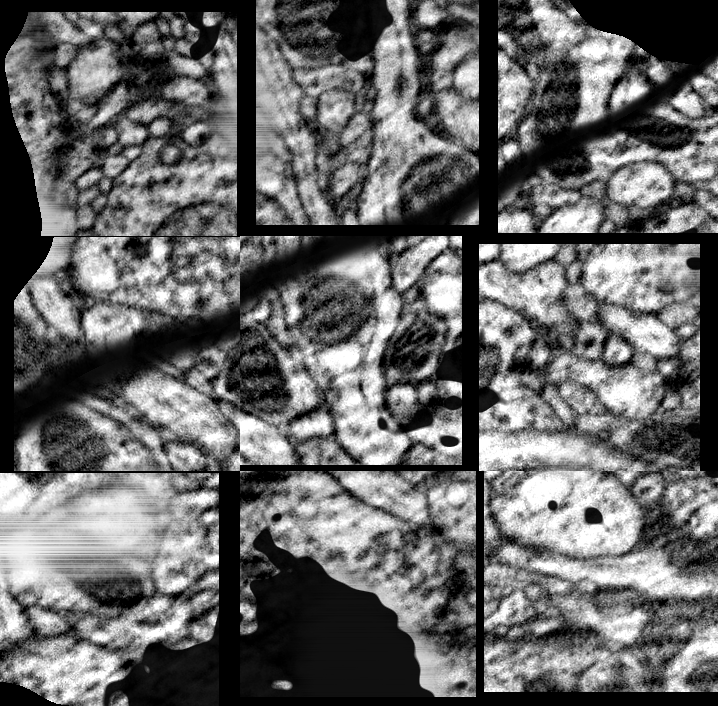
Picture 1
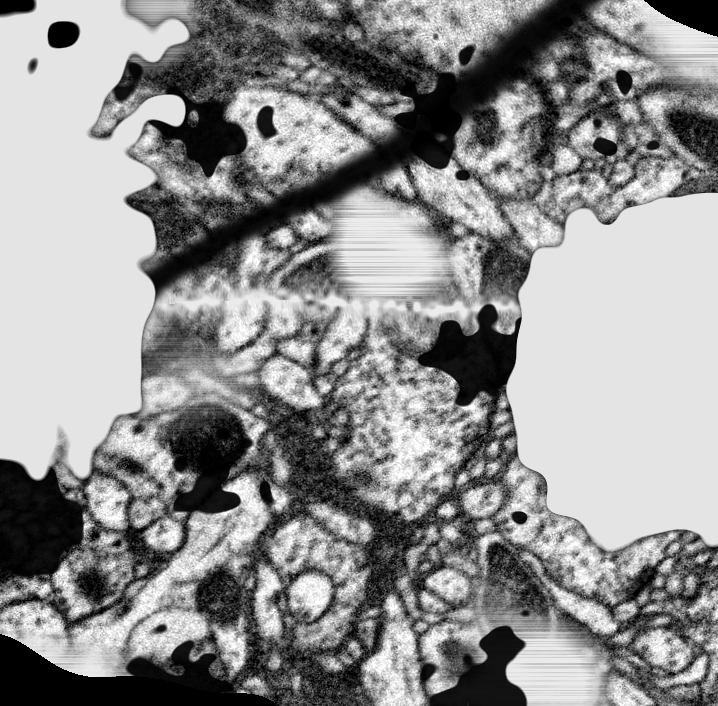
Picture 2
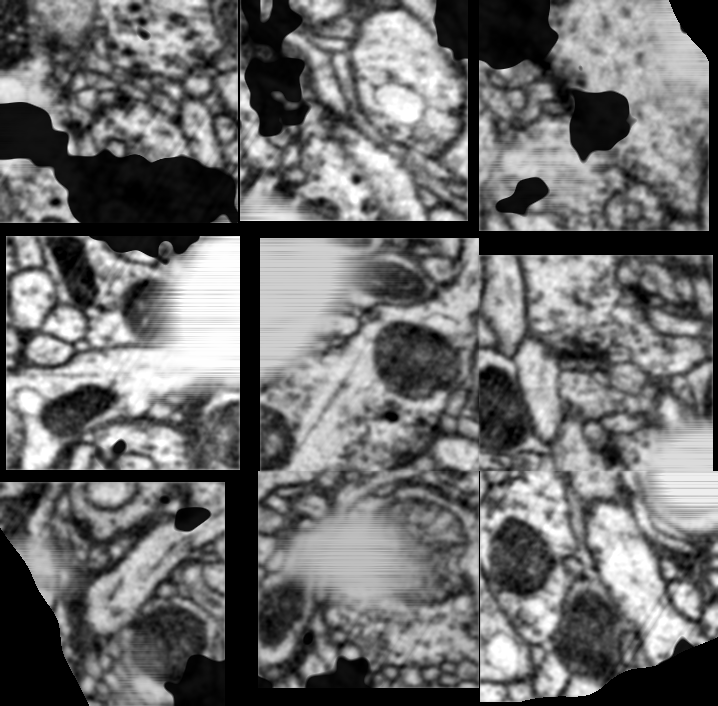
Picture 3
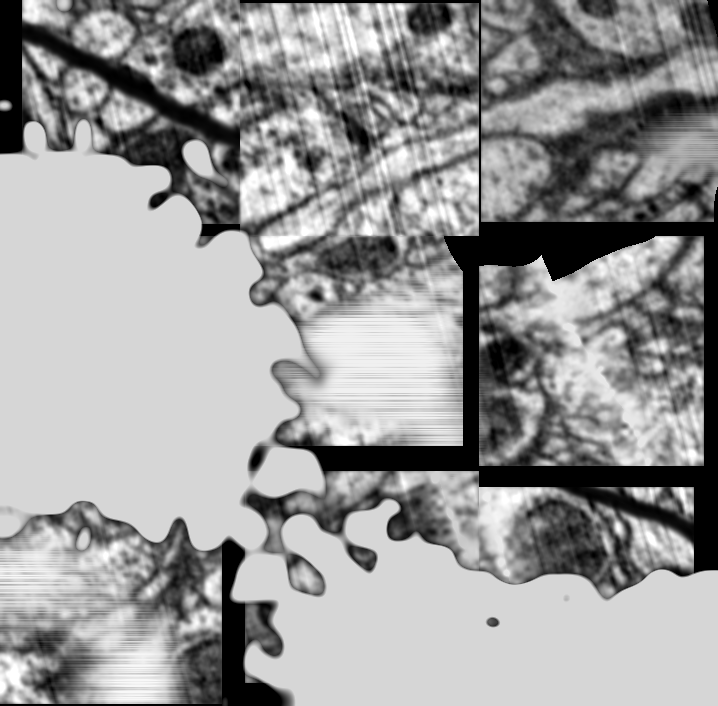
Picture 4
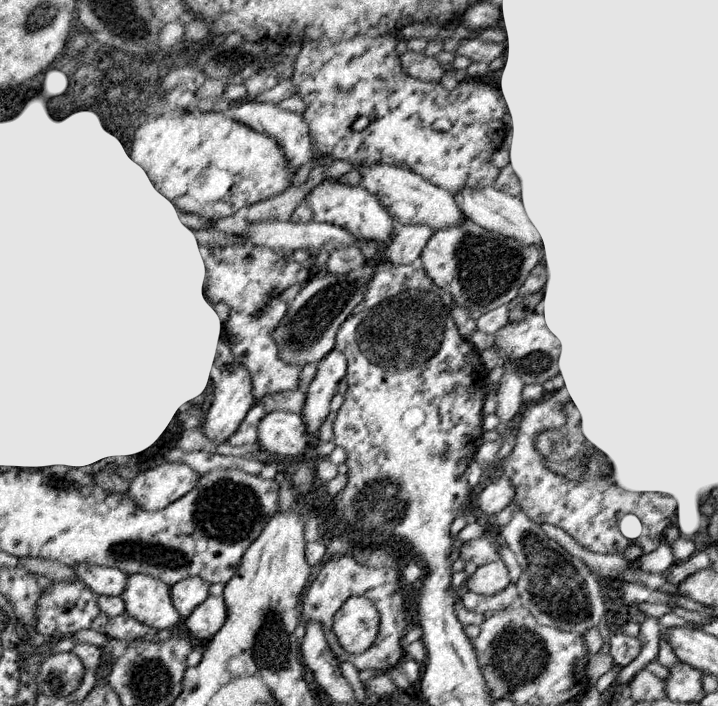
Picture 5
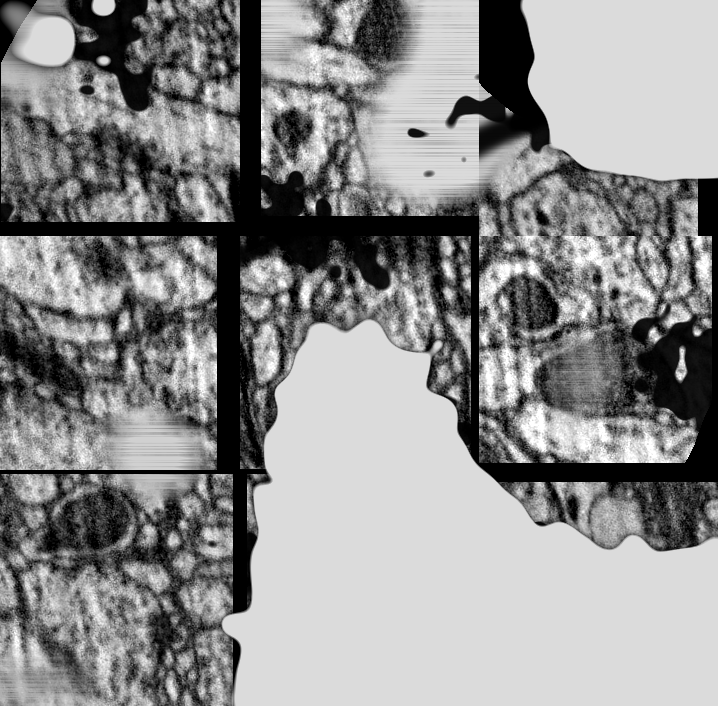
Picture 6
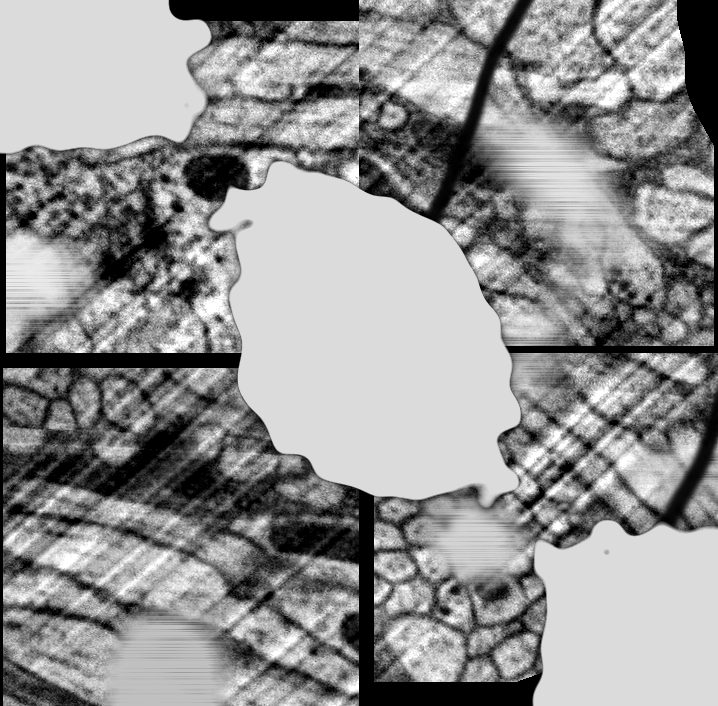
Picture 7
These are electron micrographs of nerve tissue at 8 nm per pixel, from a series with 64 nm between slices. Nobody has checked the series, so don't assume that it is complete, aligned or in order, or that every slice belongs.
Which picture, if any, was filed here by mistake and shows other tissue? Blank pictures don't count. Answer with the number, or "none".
7

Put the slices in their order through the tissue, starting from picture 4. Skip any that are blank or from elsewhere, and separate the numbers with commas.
4, 1, 3, 5, 2, 6

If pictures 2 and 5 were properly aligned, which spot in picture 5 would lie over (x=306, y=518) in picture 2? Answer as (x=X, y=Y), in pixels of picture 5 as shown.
(x=337, y=557)

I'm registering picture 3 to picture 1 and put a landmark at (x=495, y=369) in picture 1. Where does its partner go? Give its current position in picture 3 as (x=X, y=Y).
(x=308, y=201)

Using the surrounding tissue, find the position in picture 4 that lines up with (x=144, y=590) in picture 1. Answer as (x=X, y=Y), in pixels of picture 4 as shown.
(x=523, y=355)

